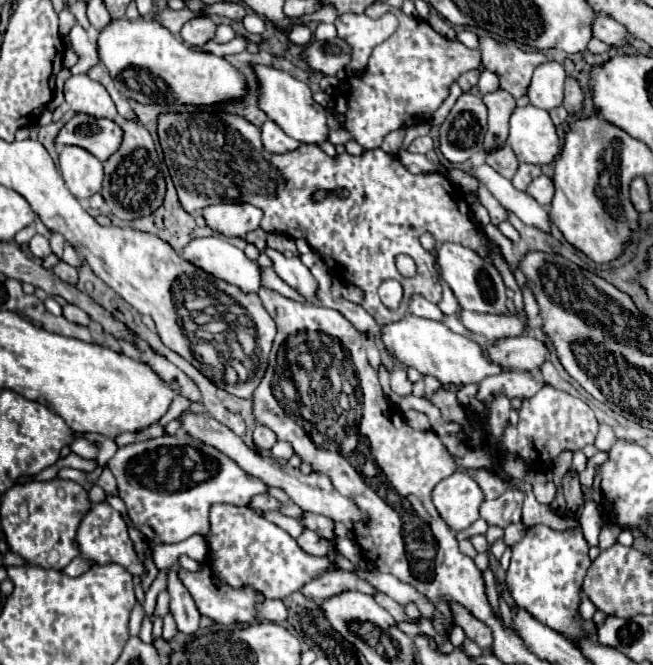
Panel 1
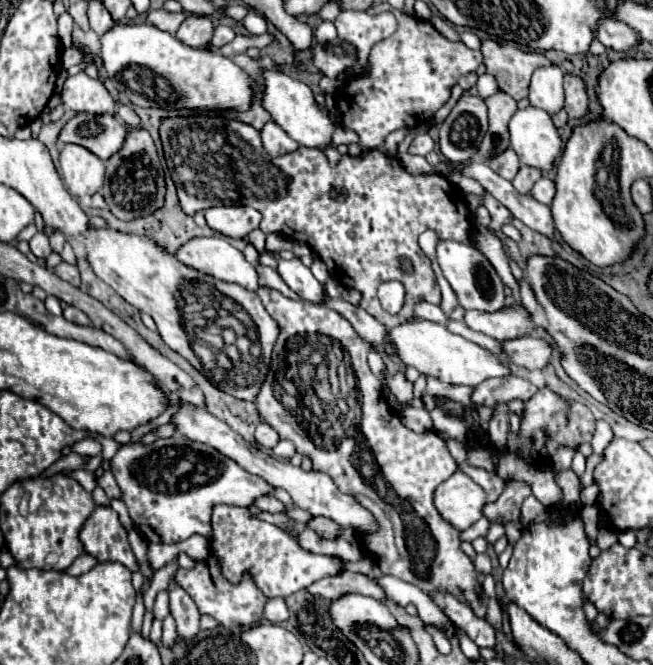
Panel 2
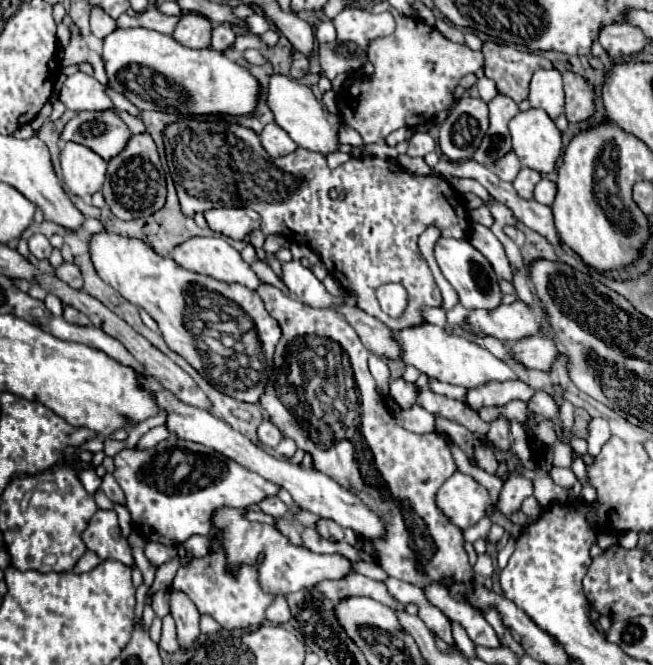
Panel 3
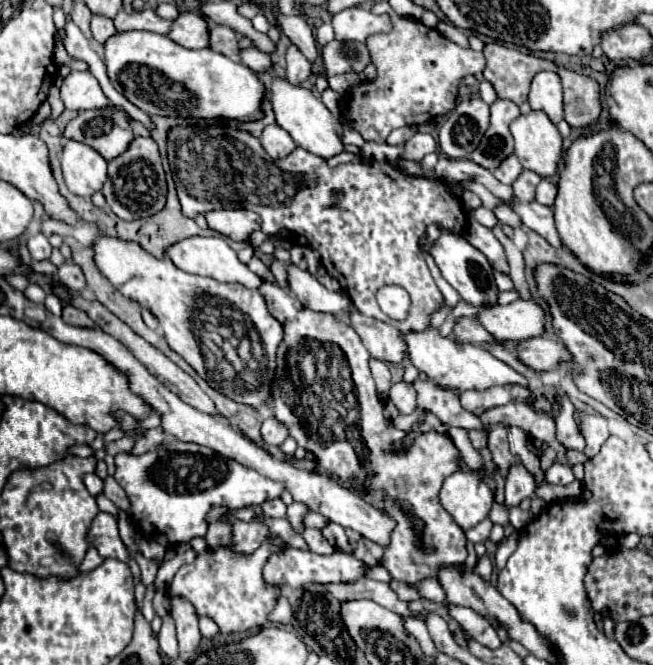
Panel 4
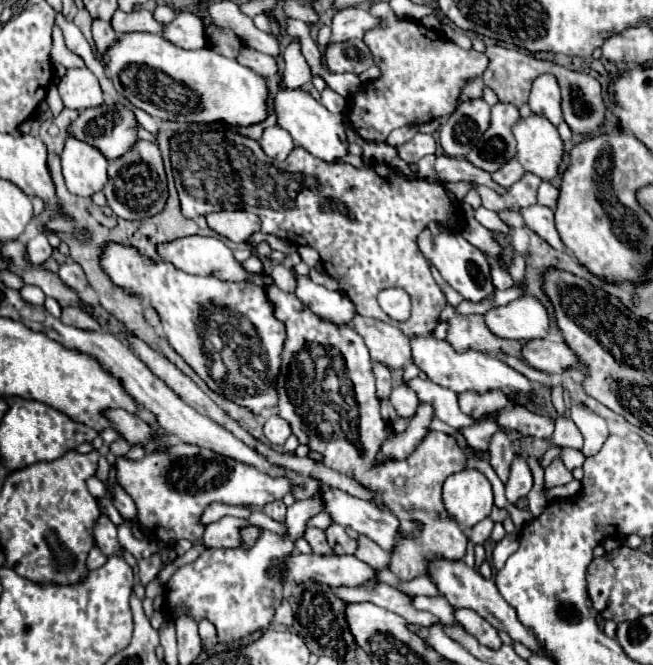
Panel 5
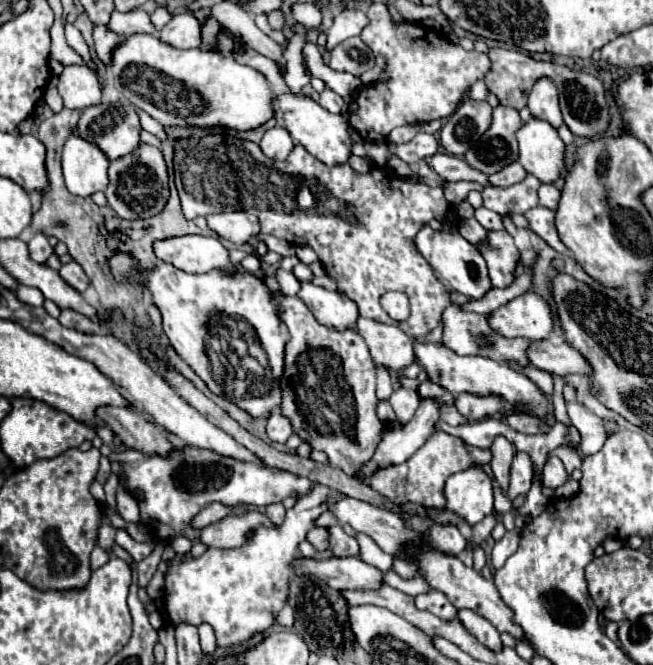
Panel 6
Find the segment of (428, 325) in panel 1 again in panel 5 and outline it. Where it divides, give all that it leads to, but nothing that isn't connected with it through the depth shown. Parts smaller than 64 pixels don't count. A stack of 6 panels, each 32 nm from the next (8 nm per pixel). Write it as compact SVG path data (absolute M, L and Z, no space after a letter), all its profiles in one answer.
M414 336L410 344L412 344L414 364L422 372L426 372L426 376L432 382L436 382L444 388L450 388L456 394L466 392L466 390L478 392L478 394L484 394L488 390L502 390L502 392L506 392L506 396L510 396L510 402L514 402L518 394L524 394L526 398L532 398L532 394L534 394L532 382L526 376L512 370L506 362L502 362L490 354L476 352L476 350L458 354L446 340L436 340L434 336Z

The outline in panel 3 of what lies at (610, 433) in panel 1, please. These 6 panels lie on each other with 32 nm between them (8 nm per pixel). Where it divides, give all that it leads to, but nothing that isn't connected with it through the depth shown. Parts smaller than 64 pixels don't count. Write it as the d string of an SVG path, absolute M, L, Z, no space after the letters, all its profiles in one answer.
M590 418L588 420L588 454L590 456L598 456L602 446L606 444L606 440L610 438L610 428L606 418Z

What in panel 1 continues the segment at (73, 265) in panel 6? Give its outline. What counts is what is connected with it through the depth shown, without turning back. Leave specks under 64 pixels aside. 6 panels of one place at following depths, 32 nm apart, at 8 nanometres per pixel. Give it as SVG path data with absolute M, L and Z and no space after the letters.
M62 260L54 266L52 272L54 272L60 280L64 280L64 282L70 282L70 284L76 284L76 282L78 282L78 270L76 270L74 266L62 262Z

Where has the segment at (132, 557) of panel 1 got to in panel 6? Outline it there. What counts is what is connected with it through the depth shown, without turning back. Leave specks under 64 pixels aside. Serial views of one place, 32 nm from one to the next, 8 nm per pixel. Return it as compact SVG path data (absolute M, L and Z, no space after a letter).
M102 524L100 530L98 530L98 544L100 544L104 550L108 550L108 552L110 552L110 548L112 548L112 544L114 544L114 534L116 534L116 530L114 530L110 524Z

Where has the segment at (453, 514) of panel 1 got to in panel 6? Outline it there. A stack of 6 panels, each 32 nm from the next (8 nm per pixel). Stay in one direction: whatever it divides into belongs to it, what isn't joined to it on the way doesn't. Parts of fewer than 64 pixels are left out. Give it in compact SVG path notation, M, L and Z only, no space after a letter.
M472 466L464 472L452 474L444 488L446 508L468 520L470 526L478 524L484 516L492 514L492 480L490 476Z

